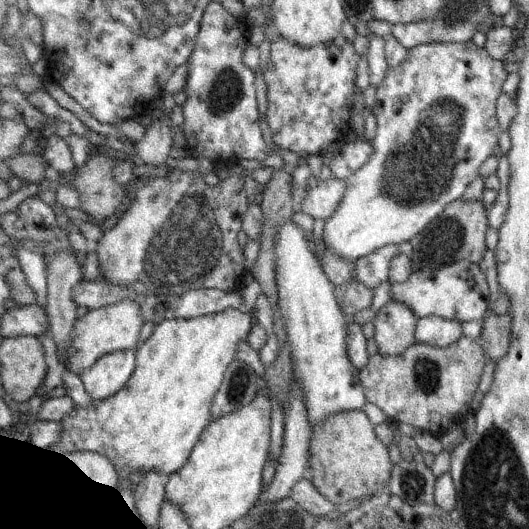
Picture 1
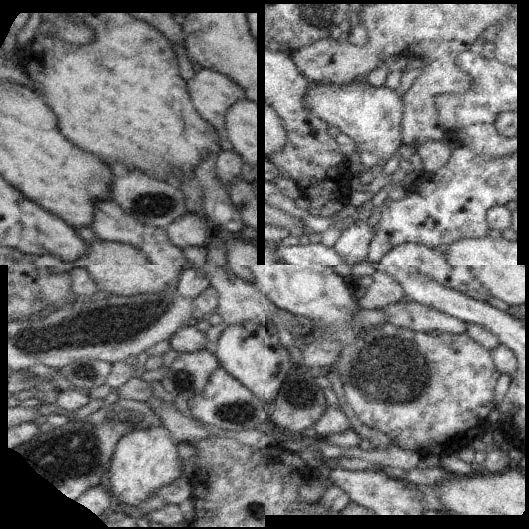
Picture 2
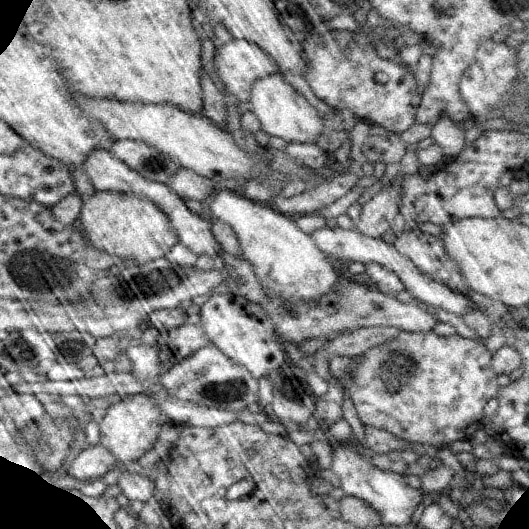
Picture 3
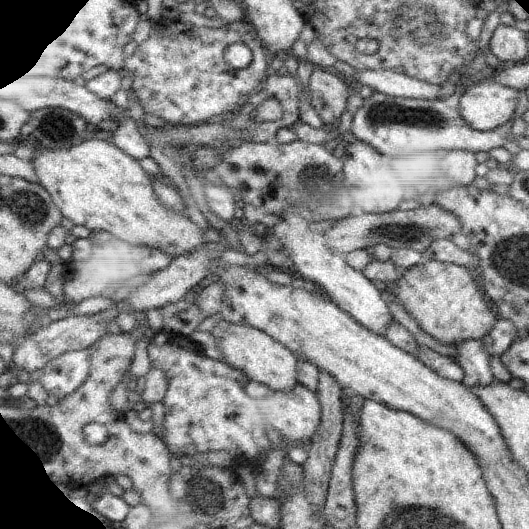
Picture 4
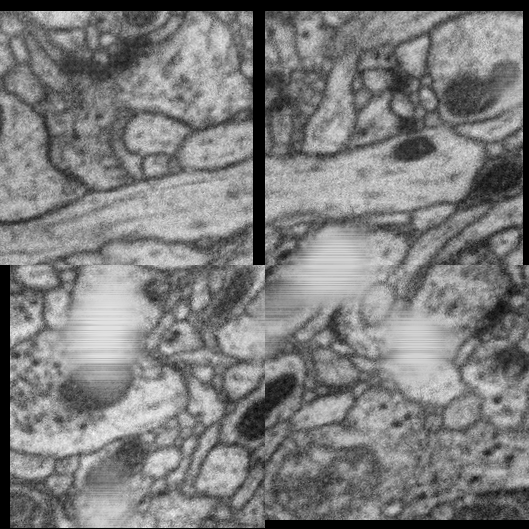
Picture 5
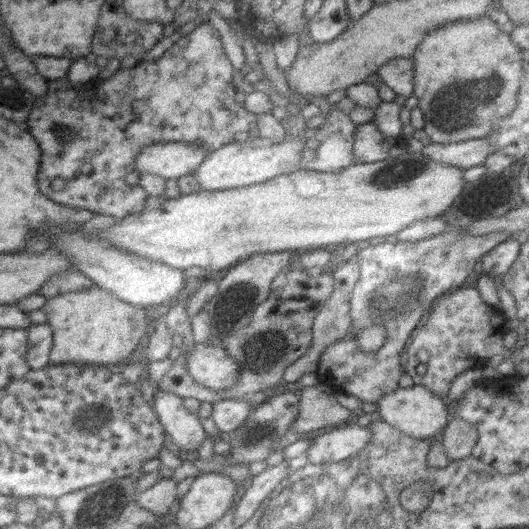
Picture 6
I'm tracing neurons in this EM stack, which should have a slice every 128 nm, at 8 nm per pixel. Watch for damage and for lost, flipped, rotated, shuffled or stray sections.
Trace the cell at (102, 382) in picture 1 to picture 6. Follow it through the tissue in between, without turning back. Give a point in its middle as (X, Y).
(175, 160)

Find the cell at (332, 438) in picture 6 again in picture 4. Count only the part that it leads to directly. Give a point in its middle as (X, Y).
(393, 83)

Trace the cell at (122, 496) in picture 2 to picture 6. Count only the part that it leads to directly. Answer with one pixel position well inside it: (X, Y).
(207, 500)

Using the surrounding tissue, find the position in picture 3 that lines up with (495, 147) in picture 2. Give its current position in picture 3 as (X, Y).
(515, 134)

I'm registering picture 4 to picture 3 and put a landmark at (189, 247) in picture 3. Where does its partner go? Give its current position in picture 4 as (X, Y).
(395, 258)

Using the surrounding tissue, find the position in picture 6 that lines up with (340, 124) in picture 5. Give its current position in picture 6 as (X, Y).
(336, 145)

